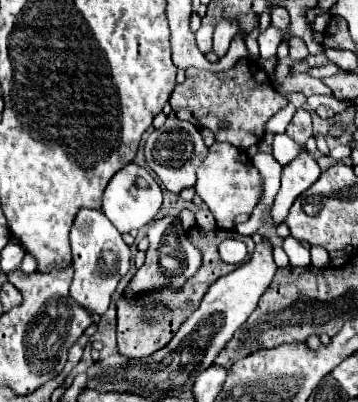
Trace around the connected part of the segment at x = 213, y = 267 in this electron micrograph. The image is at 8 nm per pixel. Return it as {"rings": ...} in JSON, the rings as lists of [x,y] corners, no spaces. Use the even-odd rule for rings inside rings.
{"rings":[[[198,227],[190,229],[188,237],[192,239],[194,247],[200,249],[202,253],[202,265],[196,271],[194,277],[190,277],[186,281],[186,287],[182,291],[172,291],[172,289],[160,289],[154,293],[144,295],[142,299],[134,299],[134,301],[126,301],[124,297],[118,299],[118,353],[126,355],[126,357],[148,357],[154,351],[162,349],[178,331],[178,327],[190,317],[190,313],[194,313],[198,309],[198,295],[204,295],[208,291],[208,287],[222,275],[228,275],[230,271],[234,271],[238,266],[224,263],[218,255],[218,245],[228,239],[228,237],[240,237],[236,231],[202,231]]]}

